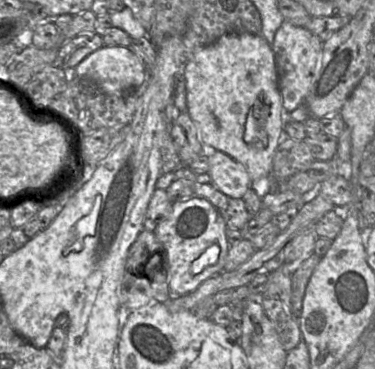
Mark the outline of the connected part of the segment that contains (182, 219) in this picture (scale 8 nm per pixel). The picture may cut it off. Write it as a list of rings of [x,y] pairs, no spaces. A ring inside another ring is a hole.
[[[192,196],[173,204],[169,215],[155,230],[157,240],[168,259],[168,283],[170,299],[194,292],[203,282],[224,271],[230,244],[226,236],[227,226],[218,210],[206,199]]]

